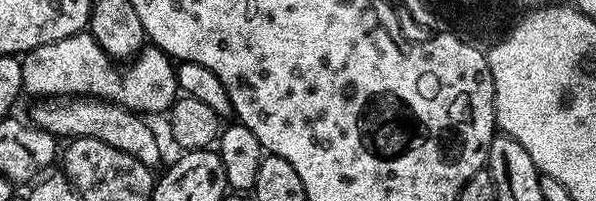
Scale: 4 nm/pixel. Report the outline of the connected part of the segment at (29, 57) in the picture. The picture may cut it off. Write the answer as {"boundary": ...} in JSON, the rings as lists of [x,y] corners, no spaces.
{"boundary":[[[85,30],[74,34],[70,38],[62,38],[53,44],[38,46],[34,50],[23,53],[20,60],[22,66],[23,91],[28,92],[32,98],[75,98],[87,96],[98,100],[110,100],[114,104],[121,104],[124,108],[130,108],[137,114],[149,114],[148,112],[167,113],[171,109],[173,100],[177,99],[176,69],[173,61],[163,50],[155,46],[145,46],[136,53],[134,59],[127,65],[124,73],[120,73],[115,63],[98,46],[98,42],[92,37],[91,32]]]}

